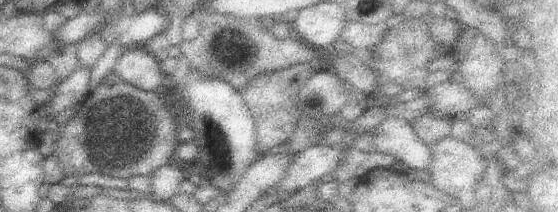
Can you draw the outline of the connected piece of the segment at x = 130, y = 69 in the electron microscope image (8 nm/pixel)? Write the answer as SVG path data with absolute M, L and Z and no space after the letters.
M133 47L123 53L118 58L114 71L123 82L144 91L153 91L159 87L165 75L162 62L144 47Z

